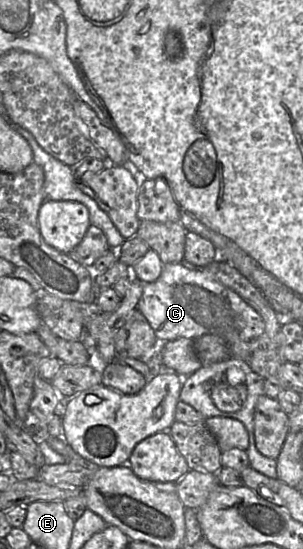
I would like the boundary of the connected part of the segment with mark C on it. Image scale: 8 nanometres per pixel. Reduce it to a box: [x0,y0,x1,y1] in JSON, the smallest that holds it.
[137,263,265,344]

